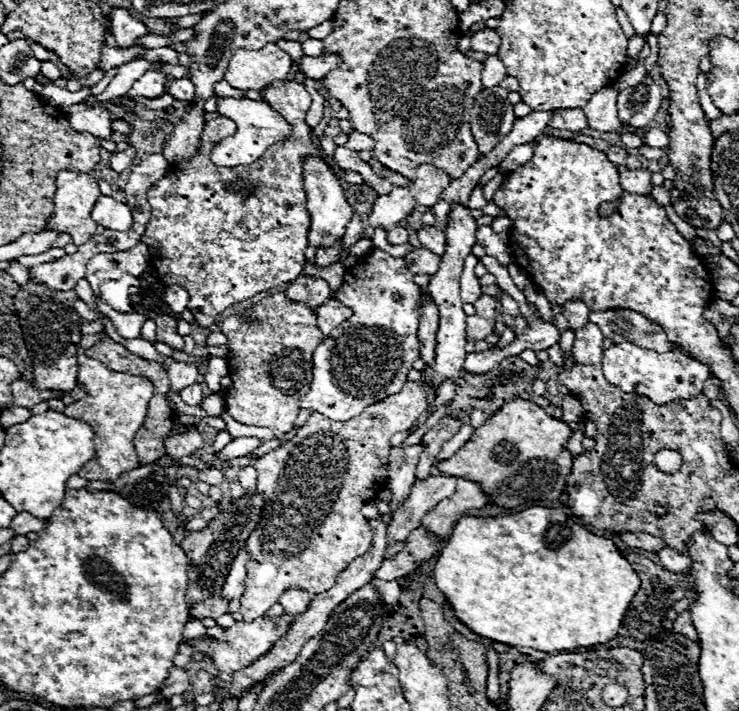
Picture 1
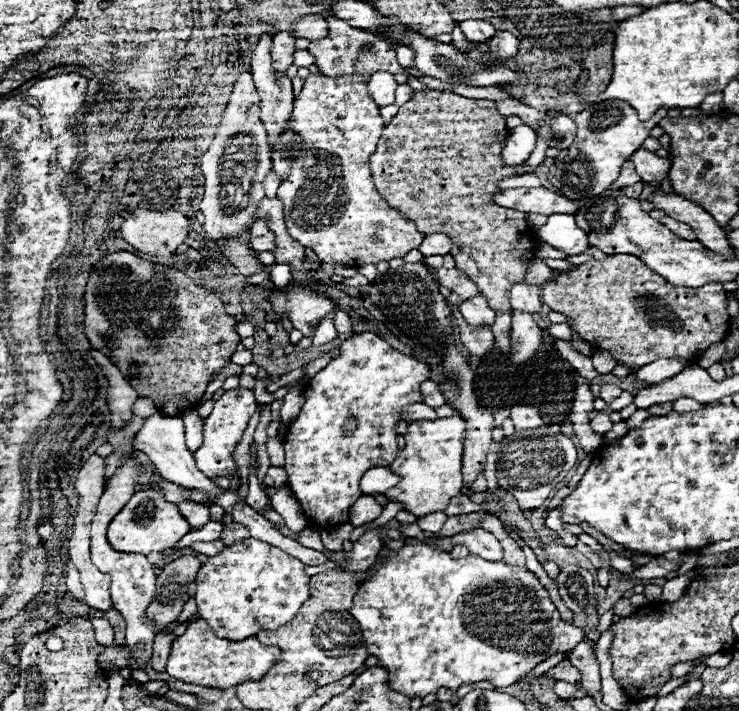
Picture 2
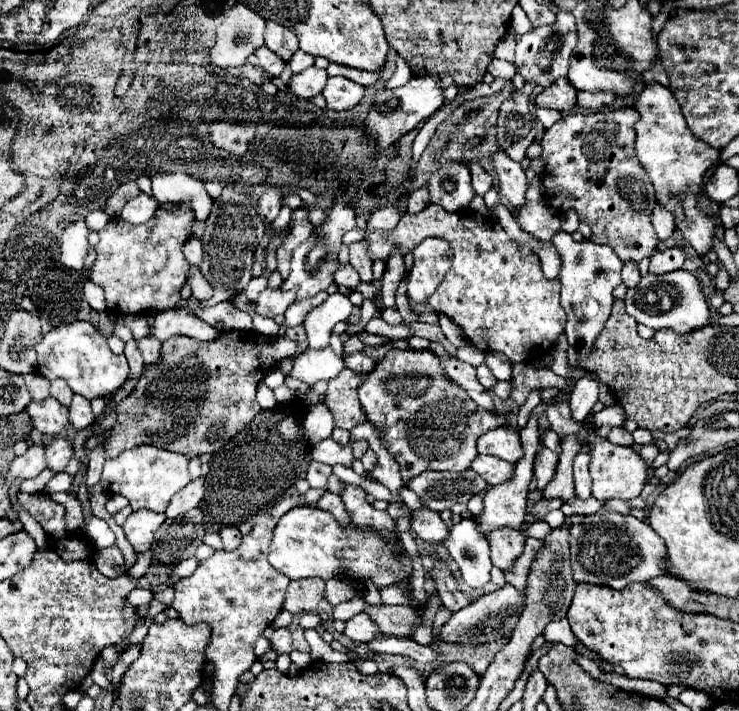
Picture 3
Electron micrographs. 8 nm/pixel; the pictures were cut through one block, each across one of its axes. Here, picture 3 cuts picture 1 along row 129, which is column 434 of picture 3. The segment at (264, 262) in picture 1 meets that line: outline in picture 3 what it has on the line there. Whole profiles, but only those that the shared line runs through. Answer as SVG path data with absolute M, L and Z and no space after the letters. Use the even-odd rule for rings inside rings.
M430 204L416 216L402 216L394 232L370 232L366 236L372 254L380 260L390 256L392 246L398 246L405 256L427 237L444 238L454 250L454 264L430 296L430 306L452 318L476 348L504 352L512 362L528 362L554 346L566 326L566 312L560 306L560 280L548 280L540 270L538 256L512 242L500 224L478 222Z

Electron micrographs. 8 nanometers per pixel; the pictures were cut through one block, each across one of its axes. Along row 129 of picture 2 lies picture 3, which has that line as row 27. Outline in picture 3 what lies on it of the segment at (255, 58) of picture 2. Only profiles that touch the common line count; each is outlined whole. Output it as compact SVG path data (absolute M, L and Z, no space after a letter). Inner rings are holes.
M274 20L266 22L264 38L266 38L266 46L270 50L274 50L276 54L280 54L280 58L286 60L286 62L298 50L298 38L296 38L296 34L290 28L284 28L284 26L280 26Z

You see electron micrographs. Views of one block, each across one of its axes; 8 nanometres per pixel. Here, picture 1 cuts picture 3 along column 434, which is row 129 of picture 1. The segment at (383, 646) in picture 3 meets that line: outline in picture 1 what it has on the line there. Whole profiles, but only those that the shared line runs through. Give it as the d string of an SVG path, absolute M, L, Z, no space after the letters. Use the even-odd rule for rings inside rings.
M652 128L650 132L646 132L644 140L646 140L646 146L650 148L668 148L668 136L658 128Z

